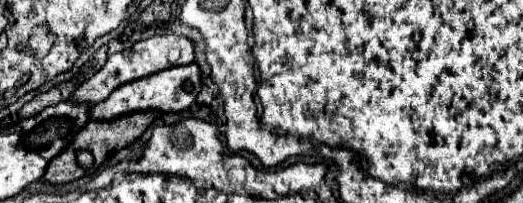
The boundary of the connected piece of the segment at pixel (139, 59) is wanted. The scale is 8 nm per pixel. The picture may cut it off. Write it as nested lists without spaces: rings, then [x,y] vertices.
[[[154,35],[146,41],[138,41],[136,45],[132,45],[130,49],[124,49],[120,53],[114,53],[108,57],[106,65],[94,73],[90,79],[86,79],[74,93],[74,101],[82,101],[82,103],[98,103],[104,101],[116,87],[134,81],[134,79],[142,79],[148,77],[152,73],[176,67],[176,65],[188,65],[194,61],[194,43],[188,37],[182,35]]]

